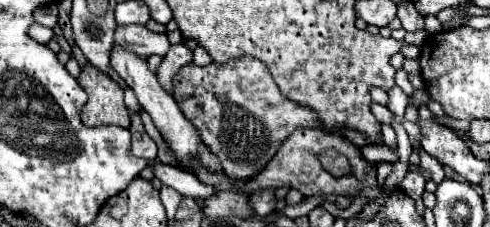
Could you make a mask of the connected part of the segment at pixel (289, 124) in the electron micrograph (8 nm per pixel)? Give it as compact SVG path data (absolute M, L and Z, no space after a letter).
M253 57L205 67L189 63L179 69L173 85L175 101L183 115L195 125L203 143L219 157L225 173L237 179L257 175L271 161L279 143L295 129L319 125L311 109L281 95L265 65Z

